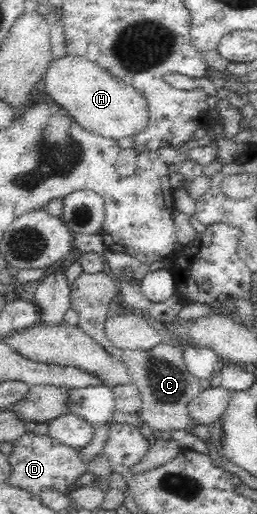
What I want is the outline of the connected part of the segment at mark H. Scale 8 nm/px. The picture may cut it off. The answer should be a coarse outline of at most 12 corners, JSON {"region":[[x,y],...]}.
{"region":[[84,56],[50,62],[40,86],[86,131],[146,125],[134,86]]}

